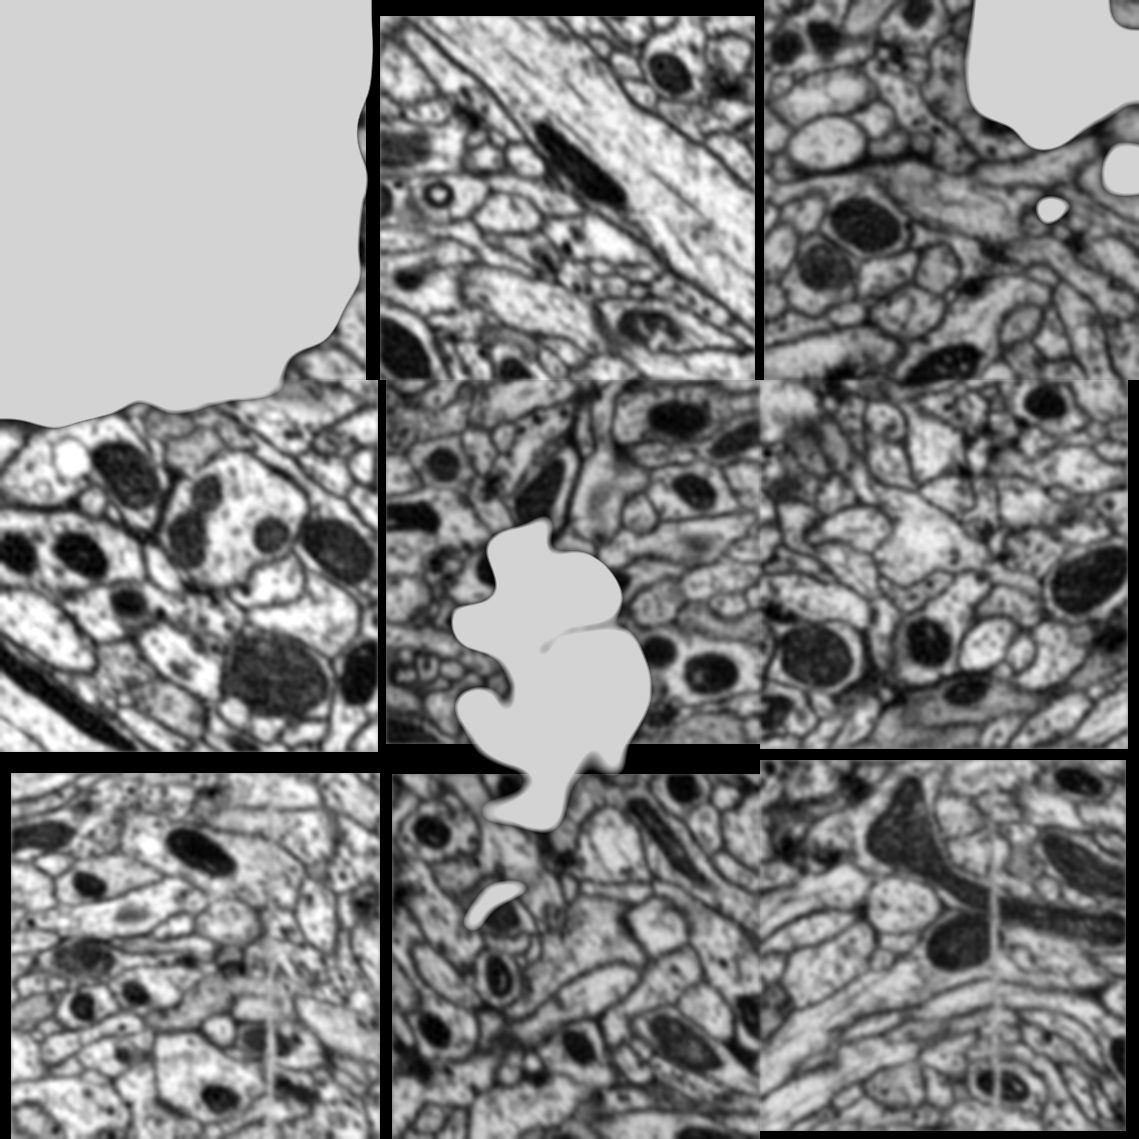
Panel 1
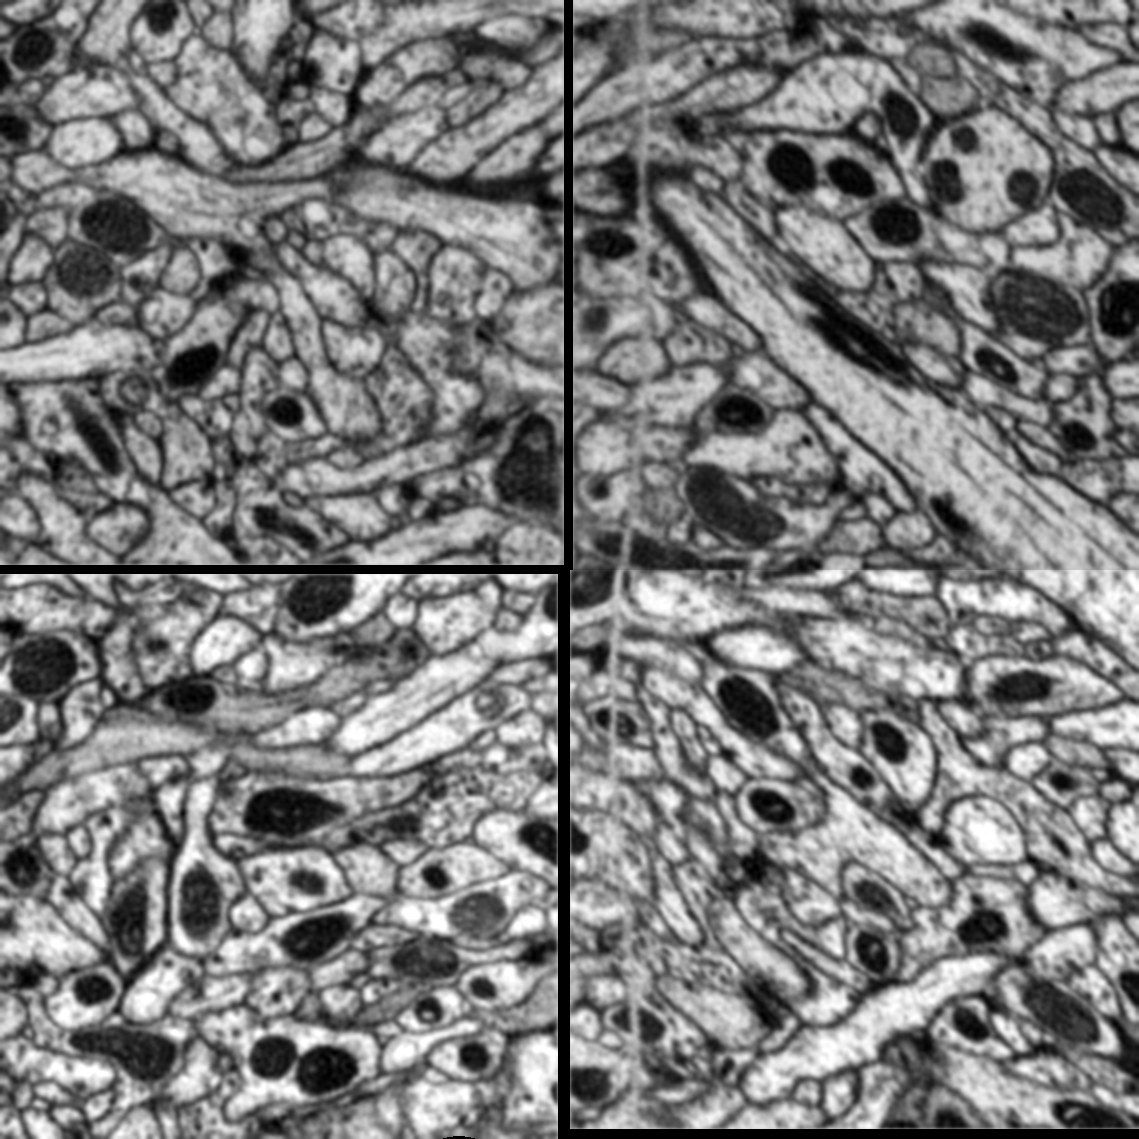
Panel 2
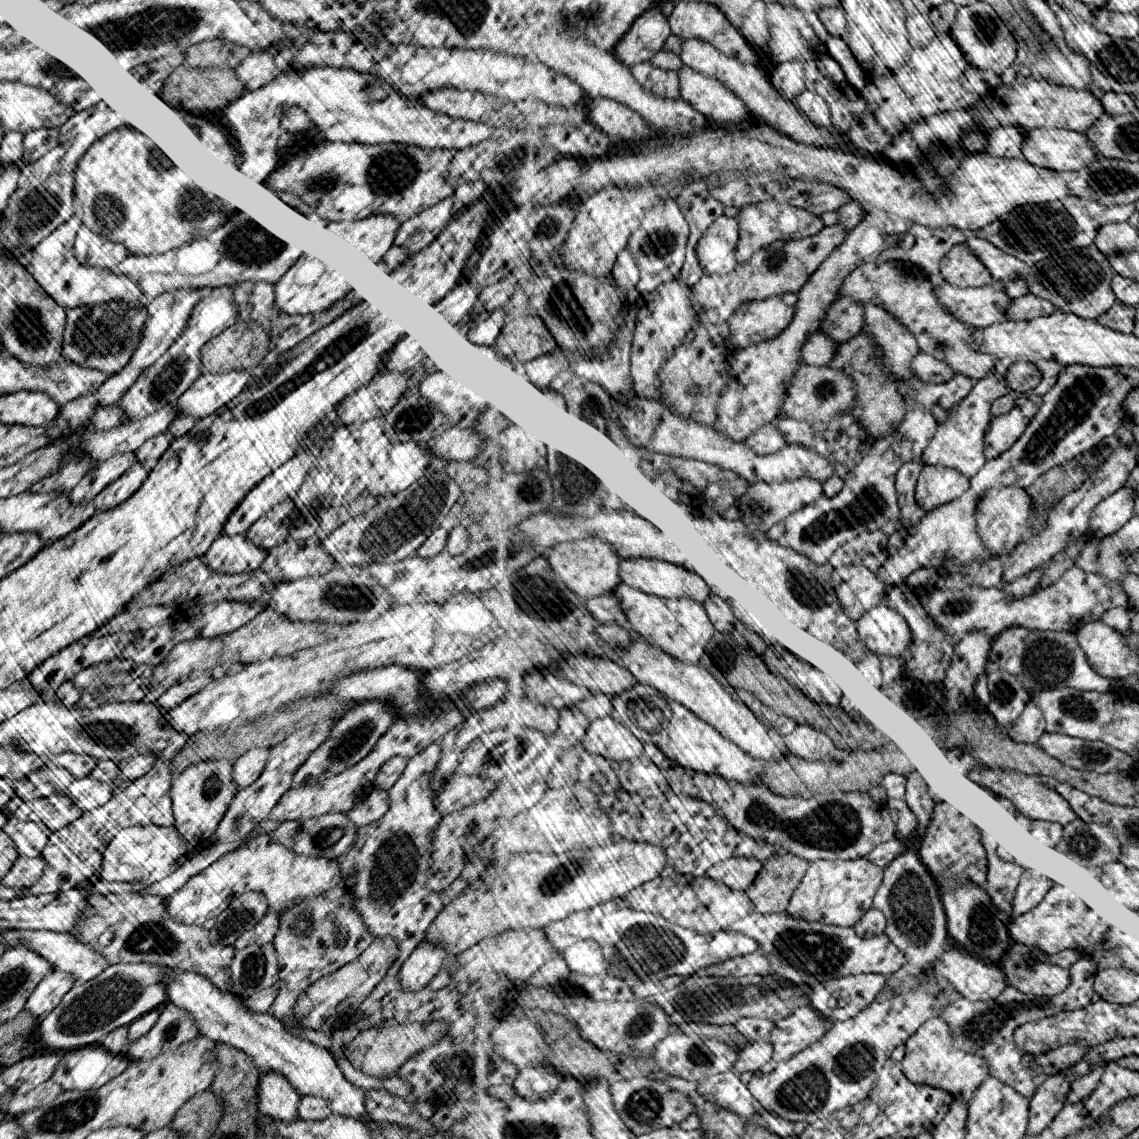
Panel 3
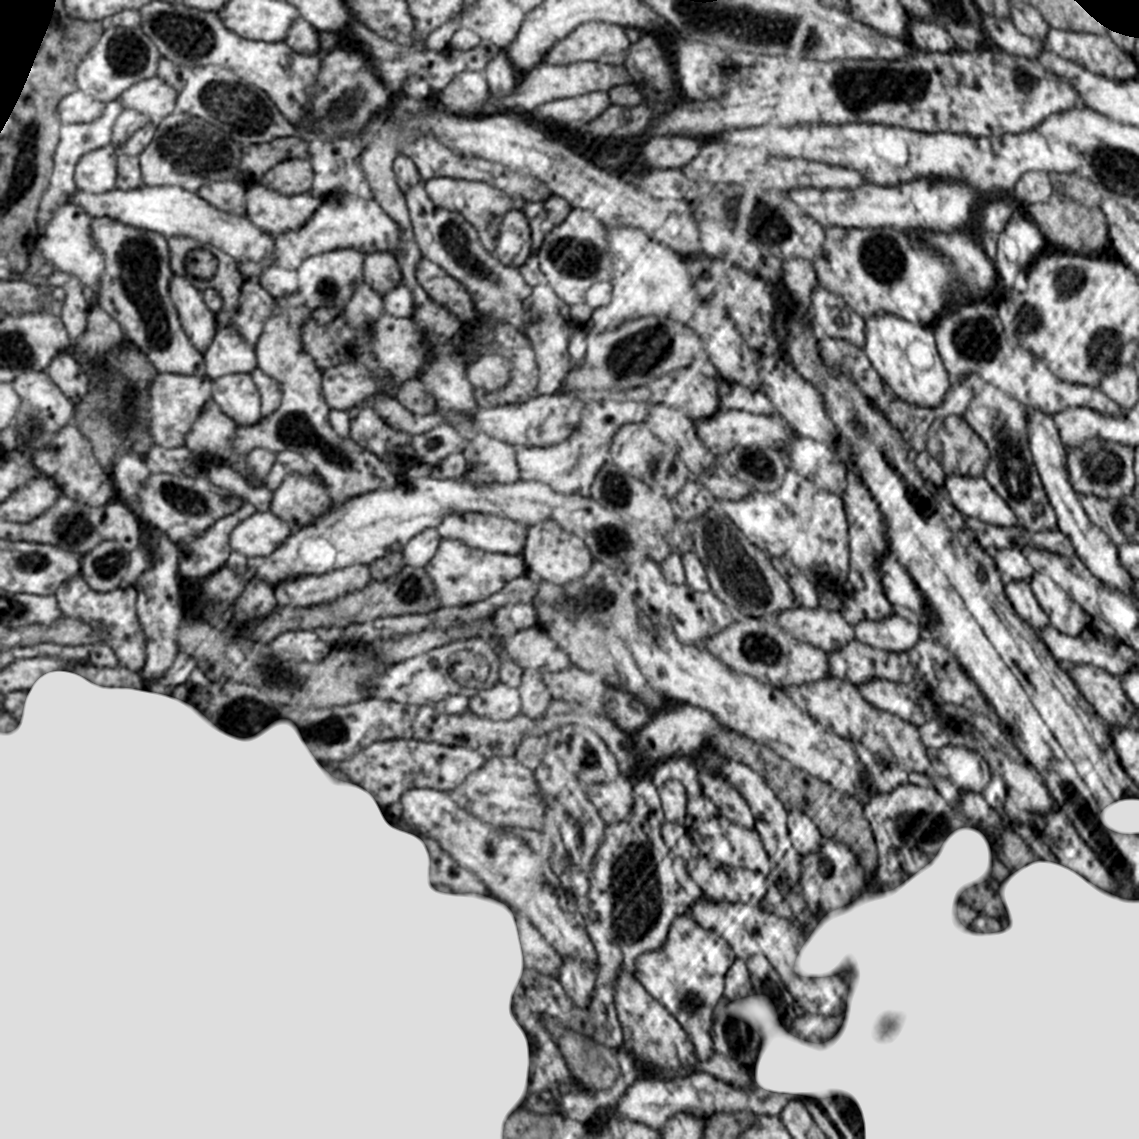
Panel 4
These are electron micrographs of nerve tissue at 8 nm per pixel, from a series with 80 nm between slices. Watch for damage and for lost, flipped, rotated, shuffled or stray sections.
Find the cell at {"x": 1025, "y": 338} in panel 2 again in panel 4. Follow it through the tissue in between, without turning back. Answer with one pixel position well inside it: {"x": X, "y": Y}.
{"x": 1104, "y": 469}

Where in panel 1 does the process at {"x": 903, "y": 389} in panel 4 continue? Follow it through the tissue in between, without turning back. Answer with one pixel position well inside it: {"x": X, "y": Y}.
{"x": 32, "y": 623}

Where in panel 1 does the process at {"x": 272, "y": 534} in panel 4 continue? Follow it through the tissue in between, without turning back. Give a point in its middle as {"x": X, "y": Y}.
{"x": 983, "y": 647}

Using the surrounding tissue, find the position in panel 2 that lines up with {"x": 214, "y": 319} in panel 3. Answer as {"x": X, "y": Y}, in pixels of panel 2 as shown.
{"x": 938, "y": 301}

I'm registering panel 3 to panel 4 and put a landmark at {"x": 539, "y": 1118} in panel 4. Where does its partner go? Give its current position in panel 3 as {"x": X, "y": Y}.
{"x": 402, "y": 1124}

